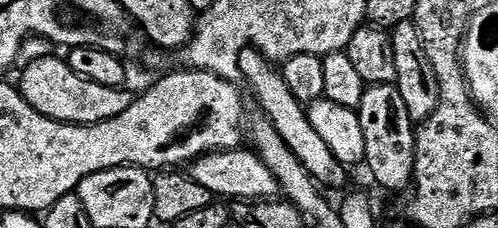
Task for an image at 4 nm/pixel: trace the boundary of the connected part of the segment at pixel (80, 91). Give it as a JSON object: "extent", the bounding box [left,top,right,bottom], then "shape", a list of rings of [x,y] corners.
{"extent":[19,55,131,125],"shape":[[[54,55],[41,58],[20,70],[19,88],[21,94],[45,117],[53,121],[66,121],[68,125],[94,125],[100,121],[111,119],[123,111],[127,111],[131,97],[125,94],[124,88],[103,87],[99,83],[91,83],[75,71],[71,71],[68,60]]]}

